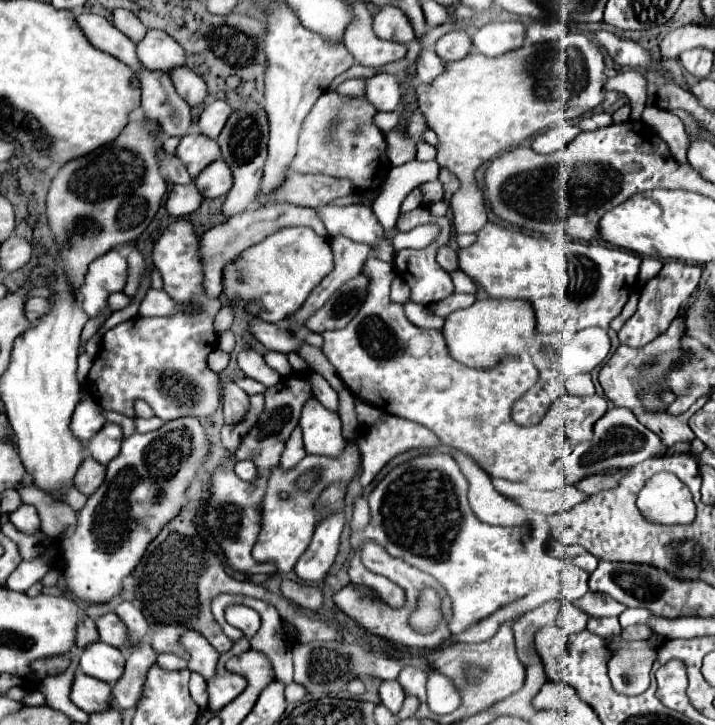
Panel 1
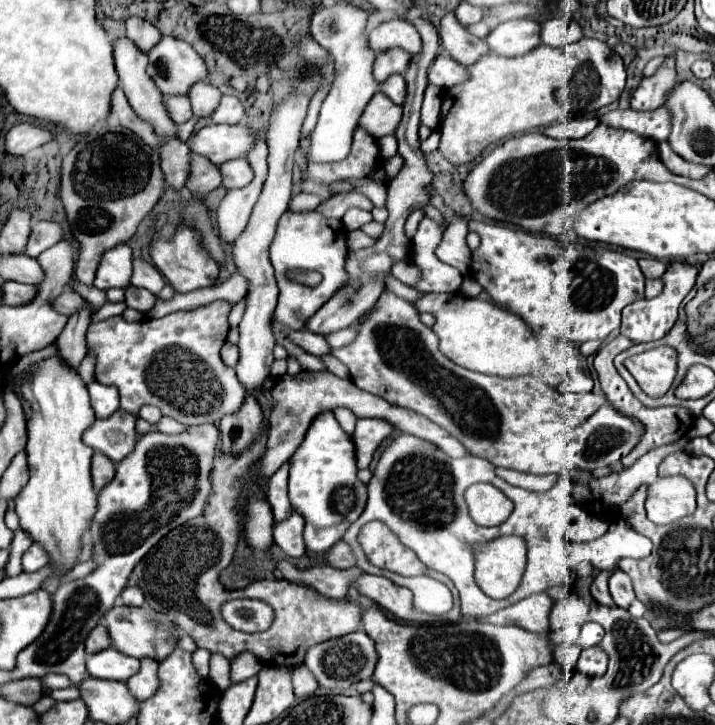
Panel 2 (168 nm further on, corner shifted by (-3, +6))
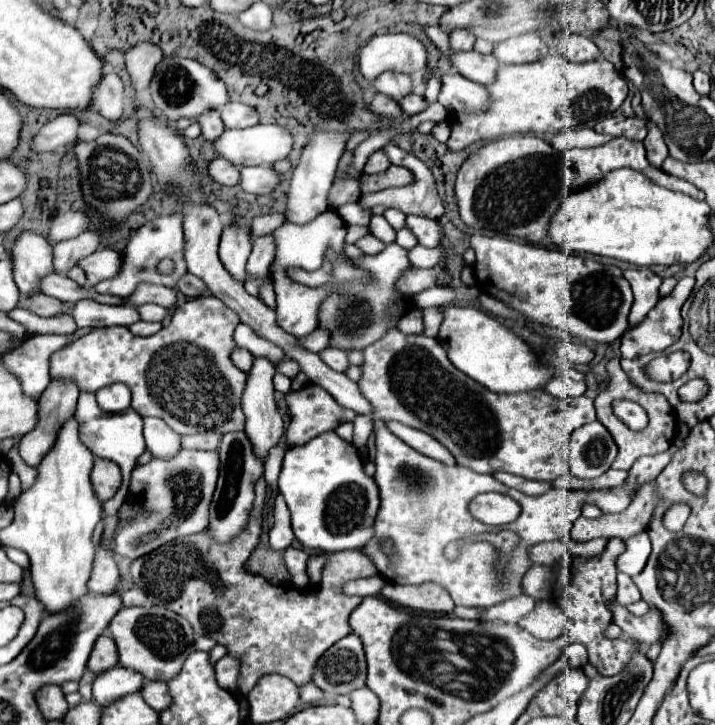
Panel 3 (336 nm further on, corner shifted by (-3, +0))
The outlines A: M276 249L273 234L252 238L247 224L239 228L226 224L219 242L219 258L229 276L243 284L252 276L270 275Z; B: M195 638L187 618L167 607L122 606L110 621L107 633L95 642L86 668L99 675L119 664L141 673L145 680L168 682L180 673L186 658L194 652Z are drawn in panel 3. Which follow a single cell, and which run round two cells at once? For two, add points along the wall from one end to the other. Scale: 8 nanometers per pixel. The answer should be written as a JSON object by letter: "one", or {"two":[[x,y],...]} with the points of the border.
{"A":{"two":[[253,238],[251,240],[250,253],[245,263],[247,277]]},"B":{"two":[[107,632],[115,642],[119,663]]}}

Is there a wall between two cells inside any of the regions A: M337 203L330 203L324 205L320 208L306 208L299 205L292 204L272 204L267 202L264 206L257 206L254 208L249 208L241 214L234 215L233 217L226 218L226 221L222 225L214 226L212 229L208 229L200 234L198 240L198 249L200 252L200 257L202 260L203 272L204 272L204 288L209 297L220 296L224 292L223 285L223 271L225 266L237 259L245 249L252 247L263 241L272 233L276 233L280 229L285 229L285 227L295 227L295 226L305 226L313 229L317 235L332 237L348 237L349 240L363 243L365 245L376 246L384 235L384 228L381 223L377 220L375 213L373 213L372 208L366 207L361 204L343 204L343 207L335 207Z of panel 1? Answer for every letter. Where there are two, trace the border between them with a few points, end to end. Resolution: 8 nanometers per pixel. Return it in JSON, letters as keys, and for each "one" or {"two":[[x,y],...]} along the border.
{"A":{"two":[[318,208],[317,215],[328,235]]}}

